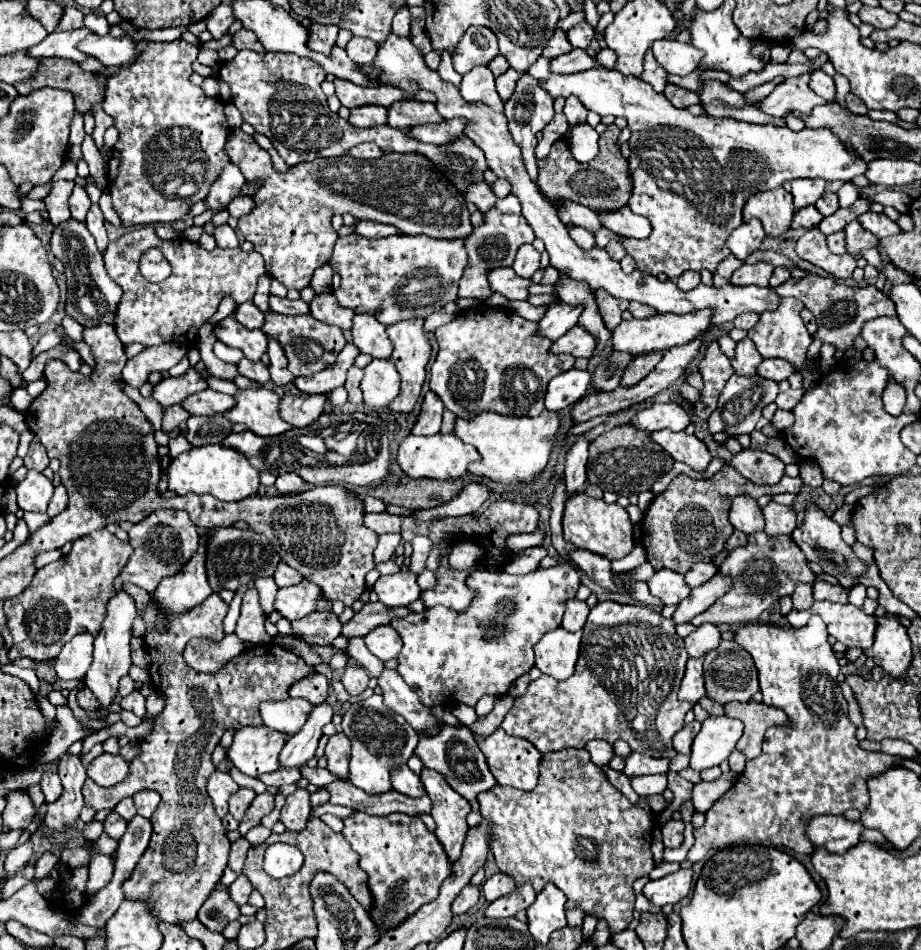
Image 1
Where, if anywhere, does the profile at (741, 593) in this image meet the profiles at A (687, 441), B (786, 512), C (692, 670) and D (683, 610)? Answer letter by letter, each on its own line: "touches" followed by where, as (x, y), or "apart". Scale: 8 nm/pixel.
A: apart
B: touches (775, 536)
C: apart
D: touches (719, 598)

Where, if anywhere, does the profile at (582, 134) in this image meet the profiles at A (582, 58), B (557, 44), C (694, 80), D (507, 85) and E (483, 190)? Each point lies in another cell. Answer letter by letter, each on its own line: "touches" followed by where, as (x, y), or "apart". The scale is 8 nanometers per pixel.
A: apart
B: apart
C: apart
D: apart
E: apart

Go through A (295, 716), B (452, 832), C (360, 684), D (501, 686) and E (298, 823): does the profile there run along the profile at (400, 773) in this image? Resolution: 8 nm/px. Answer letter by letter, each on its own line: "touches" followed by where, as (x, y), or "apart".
A: apart
B: touches (422, 784)
C: apart
D: apart
E: apart

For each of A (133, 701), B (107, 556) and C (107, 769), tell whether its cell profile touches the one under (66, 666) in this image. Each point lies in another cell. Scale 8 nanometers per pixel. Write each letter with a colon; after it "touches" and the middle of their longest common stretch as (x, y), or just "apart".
A: apart
B: touches (71, 640)
C: apart

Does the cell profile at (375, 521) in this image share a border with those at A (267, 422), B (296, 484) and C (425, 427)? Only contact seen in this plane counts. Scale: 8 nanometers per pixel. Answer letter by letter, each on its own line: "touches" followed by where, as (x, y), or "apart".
A: apart
B: apart
C: apart

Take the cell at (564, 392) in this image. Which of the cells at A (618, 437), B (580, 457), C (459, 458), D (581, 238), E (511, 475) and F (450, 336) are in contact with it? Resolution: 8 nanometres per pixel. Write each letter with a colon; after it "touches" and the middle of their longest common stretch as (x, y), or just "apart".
A: apart
B: apart
C: apart
D: apart
E: touches (551, 410)
F: touches (562, 372)

